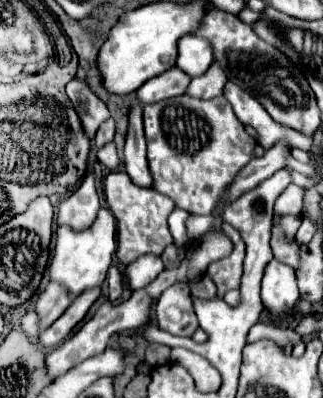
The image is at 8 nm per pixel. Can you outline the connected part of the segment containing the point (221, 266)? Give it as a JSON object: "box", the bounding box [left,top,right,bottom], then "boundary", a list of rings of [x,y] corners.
{"box":[207,224,245,298],"boundary":[[[223,224],[223,230],[233,240],[235,248],[233,248],[233,252],[231,252],[229,258],[213,262],[207,268],[207,274],[217,284],[217,296],[219,298],[227,290],[231,290],[233,286],[239,286],[239,280],[241,280],[241,274],[243,274],[243,258],[245,258],[245,242],[243,242],[241,234],[231,224]]]}

